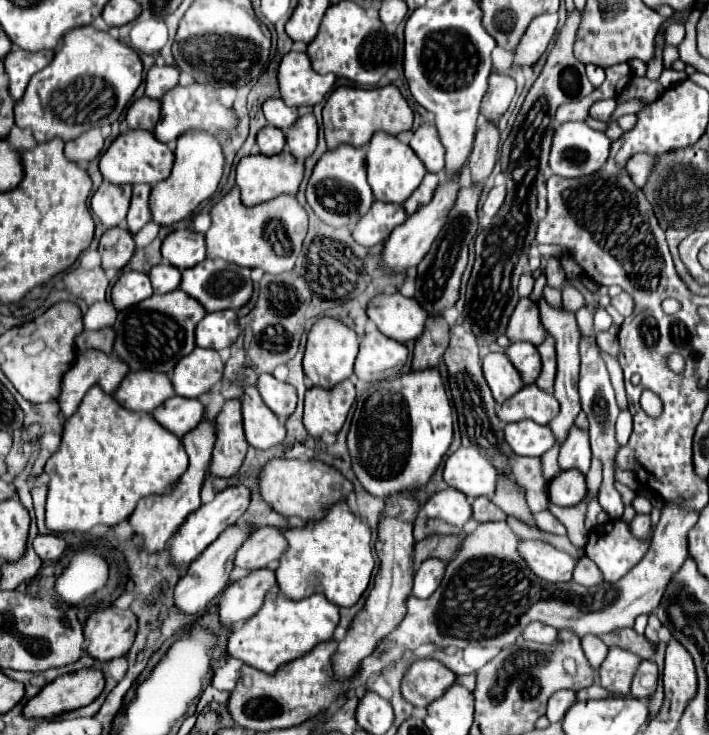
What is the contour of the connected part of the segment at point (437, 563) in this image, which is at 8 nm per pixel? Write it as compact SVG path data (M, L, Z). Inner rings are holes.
M425 559L421 567L415 573L415 585L413 585L413 595L419 599L425 599L433 595L433 591L439 587L443 575L445 575L445 561L441 559Z

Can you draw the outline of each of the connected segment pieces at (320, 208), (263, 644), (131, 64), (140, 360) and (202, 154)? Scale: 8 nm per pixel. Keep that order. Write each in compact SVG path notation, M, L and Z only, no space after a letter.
M339 145L337 149L323 153L307 185L307 203L327 225L355 227L357 219L361 219L361 215L365 215L373 205L373 193L365 173L365 151L351 145Z
M317 593L301 601L291 601L281 595L269 595L259 613L253 615L243 625L239 625L239 629L235 629L229 635L227 649L231 657L237 657L243 663L263 673L271 673L277 671L277 667L297 657L303 657L317 643L331 641L337 623L339 623L339 607L329 603L325 595Z
M91 25L71 29L65 33L63 47L55 53L53 63L33 75L23 99L17 101L15 123L21 129L31 129L37 143L53 137L71 141L105 121L107 125L115 123L141 85L141 73L141 59L129 45Z
M175 289L165 295L151 295L145 301L119 311L113 329L117 331L115 353L123 359L131 371L153 369L169 373L177 361L195 349L195 327L207 315L197 299Z
M187 131L177 139L175 147L175 163L171 175L163 181L153 185L151 189L151 199L149 199L149 211L151 211L151 221L161 225L161 227L171 227L173 223L185 219L195 211L195 207L211 197L221 181L223 175L223 151L219 141L205 133L205 131Z

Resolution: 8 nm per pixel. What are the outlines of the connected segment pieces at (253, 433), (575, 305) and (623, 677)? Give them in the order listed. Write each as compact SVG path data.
M255 385L245 387L241 395L241 411L245 437L251 447L269 449L283 441L285 427L281 425L277 415L273 415L273 411L269 411L269 407L263 403Z
M565 285L565 287L563 287L563 305L565 305L569 311L577 311L577 309L581 309L581 307L585 305L585 299L583 299L583 295L581 295L575 287Z
M609 647L605 661L599 665L599 683L613 695L629 695L635 671L641 665L641 657L621 647Z

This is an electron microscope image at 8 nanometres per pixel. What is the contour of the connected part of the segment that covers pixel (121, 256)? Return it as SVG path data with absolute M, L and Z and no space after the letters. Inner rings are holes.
M121 227L107 229L99 241L99 253L101 253L105 269L119 271L121 267L129 263L129 259L135 253L133 235Z

